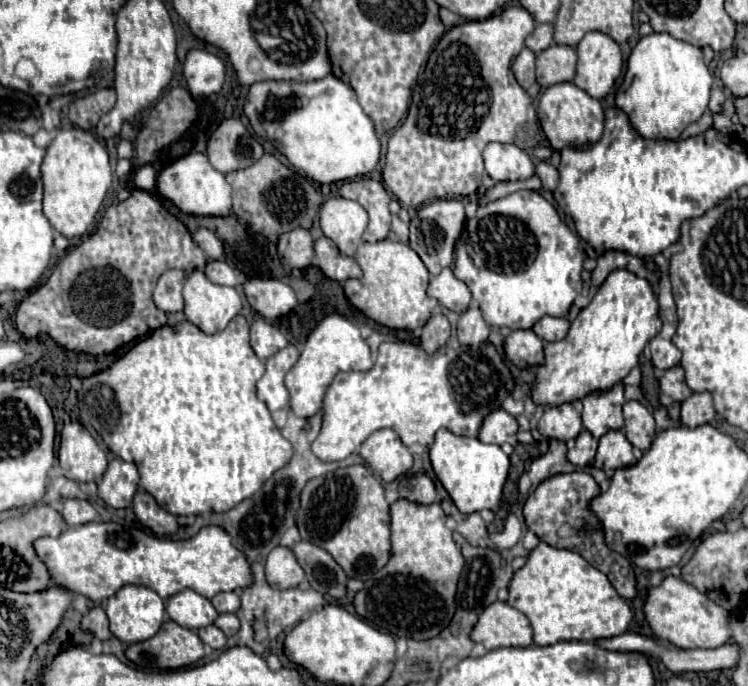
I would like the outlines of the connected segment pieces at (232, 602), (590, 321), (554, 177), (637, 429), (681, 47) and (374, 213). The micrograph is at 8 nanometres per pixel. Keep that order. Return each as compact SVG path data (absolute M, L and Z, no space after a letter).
M219 592L211 598L211 604L217 612L237 612L239 610L239 594L237 592Z
M627 270L611 272L591 304L571 322L569 334L559 342L545 344L545 364L529 368L535 378L531 384L533 402L543 408L561 406L593 392L611 390L637 366L645 342L659 332L657 310L657 298L647 280L639 280Z
M539 162L535 166L535 174L541 178L541 184L543 184L543 190L549 190L553 192L559 184L559 174L557 174L557 168L551 166L549 162Z
M631 400L623 406L623 418L627 440L639 450L649 450L655 438L655 418L651 412L641 402Z
M669 34L643 36L627 60L623 84L615 94L615 104L631 116L631 124L647 138L679 138L681 132L707 110L713 76L703 60L703 52Z
M353 180L347 182L339 188L339 194L343 198L359 202L367 214L369 214L369 226L363 234L365 242L379 242L385 240L389 230L391 230L391 212L389 212L389 202L391 196L383 188L381 182L377 180Z

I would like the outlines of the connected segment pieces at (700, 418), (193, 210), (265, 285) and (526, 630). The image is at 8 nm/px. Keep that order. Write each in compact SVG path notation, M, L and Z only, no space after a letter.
M709 392L691 394L681 402L681 424L695 428L699 424L707 424L715 418L715 408Z
M191 152L163 168L157 178L157 190L185 214L227 216L231 212L231 186L225 180L225 174L215 170L209 164L209 158L201 152Z
M247 278L243 290L251 308L267 320L275 320L297 306L295 292L275 278Z
M495 602L495 604L487 606L469 636L473 642L483 644L487 650L493 650L499 646L531 646L533 644L533 630L531 630L527 616L523 612L507 606L505 602Z

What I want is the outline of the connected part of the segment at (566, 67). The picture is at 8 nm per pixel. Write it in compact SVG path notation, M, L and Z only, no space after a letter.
M553 44L537 54L537 82L547 88L559 82L571 82L575 76L577 52L571 46Z

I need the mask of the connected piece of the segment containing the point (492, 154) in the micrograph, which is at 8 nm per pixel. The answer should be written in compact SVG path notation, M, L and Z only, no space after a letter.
M489 144L483 150L485 170L495 182L527 180L533 176L533 162L515 144Z

